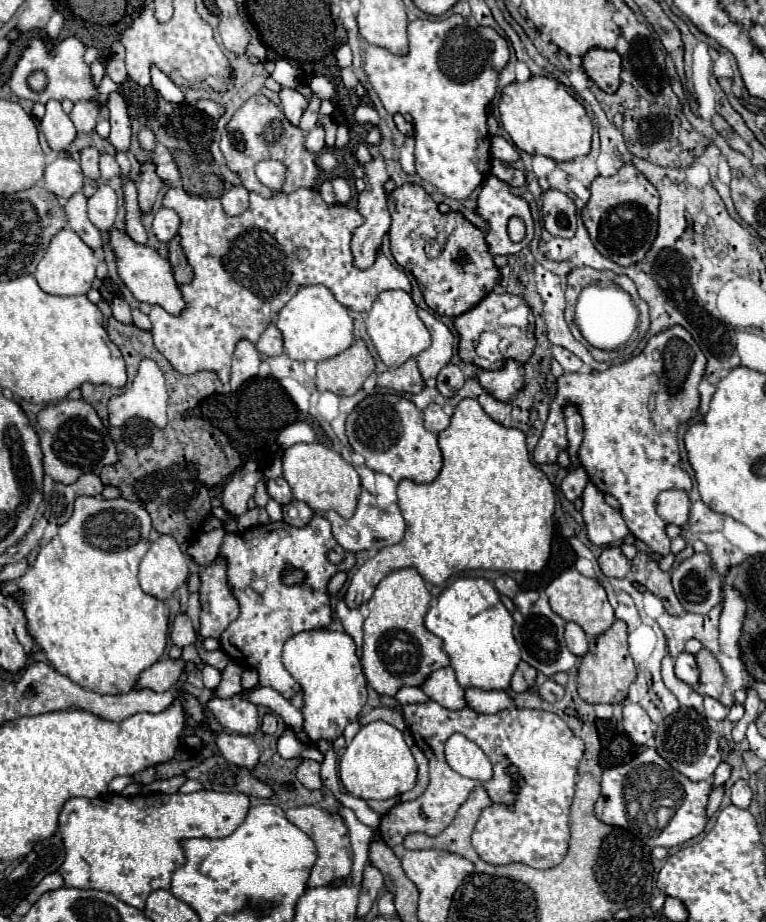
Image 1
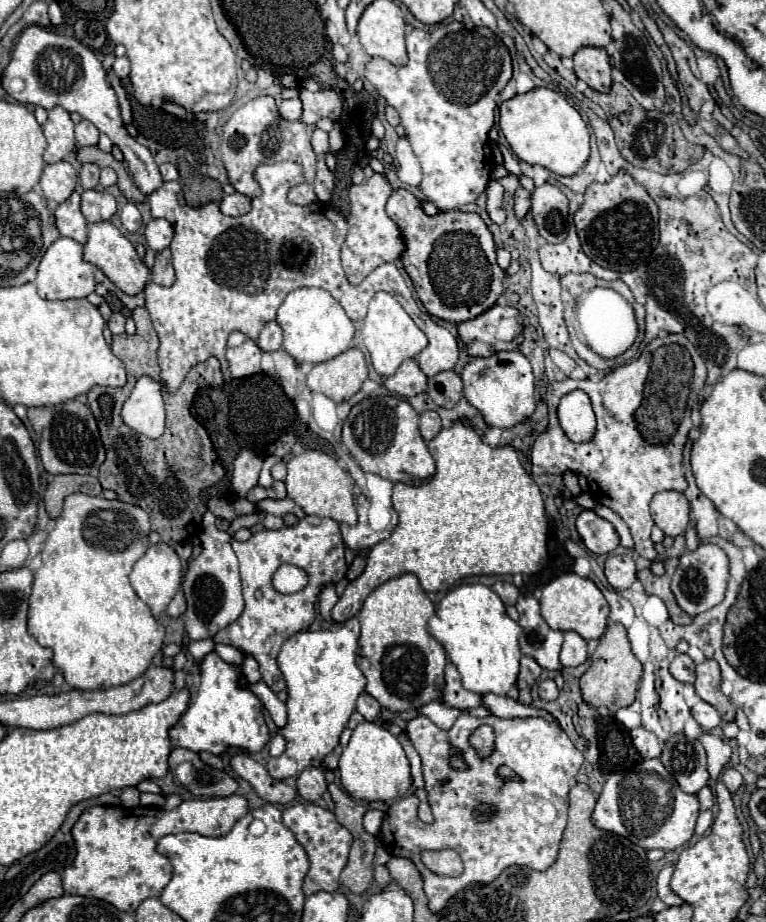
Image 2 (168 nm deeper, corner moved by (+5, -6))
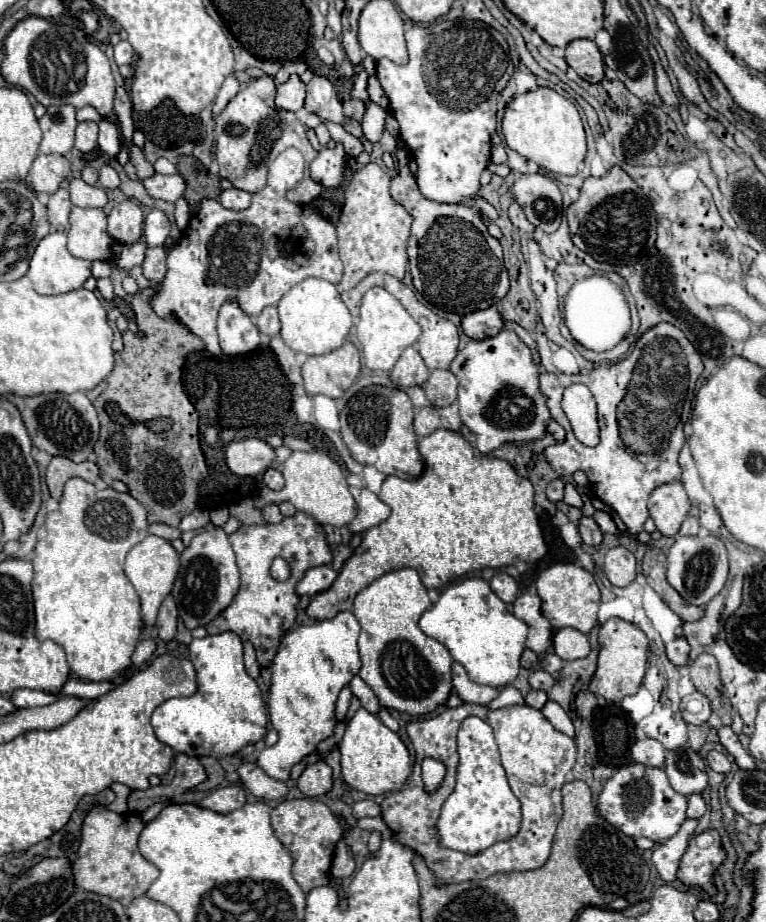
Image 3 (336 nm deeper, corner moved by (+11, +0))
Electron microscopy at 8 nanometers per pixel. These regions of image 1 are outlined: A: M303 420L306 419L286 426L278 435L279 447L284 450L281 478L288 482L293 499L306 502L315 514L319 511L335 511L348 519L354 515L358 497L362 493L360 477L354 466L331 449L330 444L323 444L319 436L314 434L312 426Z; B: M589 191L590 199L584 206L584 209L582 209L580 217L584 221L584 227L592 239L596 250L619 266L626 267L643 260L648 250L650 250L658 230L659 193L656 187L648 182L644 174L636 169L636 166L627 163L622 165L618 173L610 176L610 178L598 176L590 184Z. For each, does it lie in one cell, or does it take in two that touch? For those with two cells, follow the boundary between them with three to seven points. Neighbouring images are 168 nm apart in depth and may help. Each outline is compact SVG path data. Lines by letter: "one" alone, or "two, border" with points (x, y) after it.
A: two, border (319, 439), (311, 442), (293, 443), (284, 451)
B: one

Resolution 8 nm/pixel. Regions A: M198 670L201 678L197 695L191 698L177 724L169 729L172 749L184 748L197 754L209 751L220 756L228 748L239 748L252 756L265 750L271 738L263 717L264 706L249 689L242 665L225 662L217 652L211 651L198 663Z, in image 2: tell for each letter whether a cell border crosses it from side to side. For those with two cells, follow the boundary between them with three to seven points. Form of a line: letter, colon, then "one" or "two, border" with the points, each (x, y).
A: one

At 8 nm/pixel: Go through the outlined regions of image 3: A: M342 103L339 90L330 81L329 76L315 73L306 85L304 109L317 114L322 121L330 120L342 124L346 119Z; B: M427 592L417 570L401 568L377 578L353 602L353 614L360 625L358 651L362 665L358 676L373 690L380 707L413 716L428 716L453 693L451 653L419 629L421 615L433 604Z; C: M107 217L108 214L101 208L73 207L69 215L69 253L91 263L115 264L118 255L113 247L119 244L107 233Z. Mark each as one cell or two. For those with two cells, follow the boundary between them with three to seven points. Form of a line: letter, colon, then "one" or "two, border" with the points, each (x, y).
A: one
B: one
C: one

